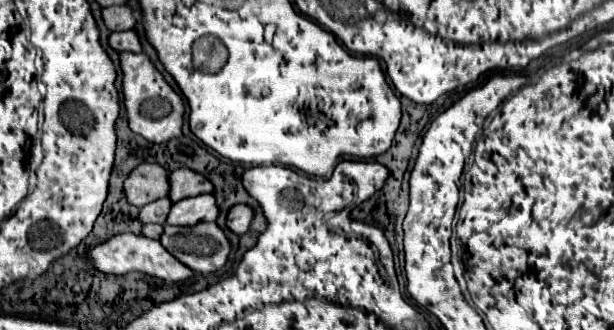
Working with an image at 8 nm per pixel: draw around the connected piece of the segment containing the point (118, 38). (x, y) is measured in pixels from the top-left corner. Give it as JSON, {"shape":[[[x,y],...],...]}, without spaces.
{"shape":[[[136,30],[112,32],[110,34],[110,46],[118,52],[142,52],[142,44],[140,44]]]}

